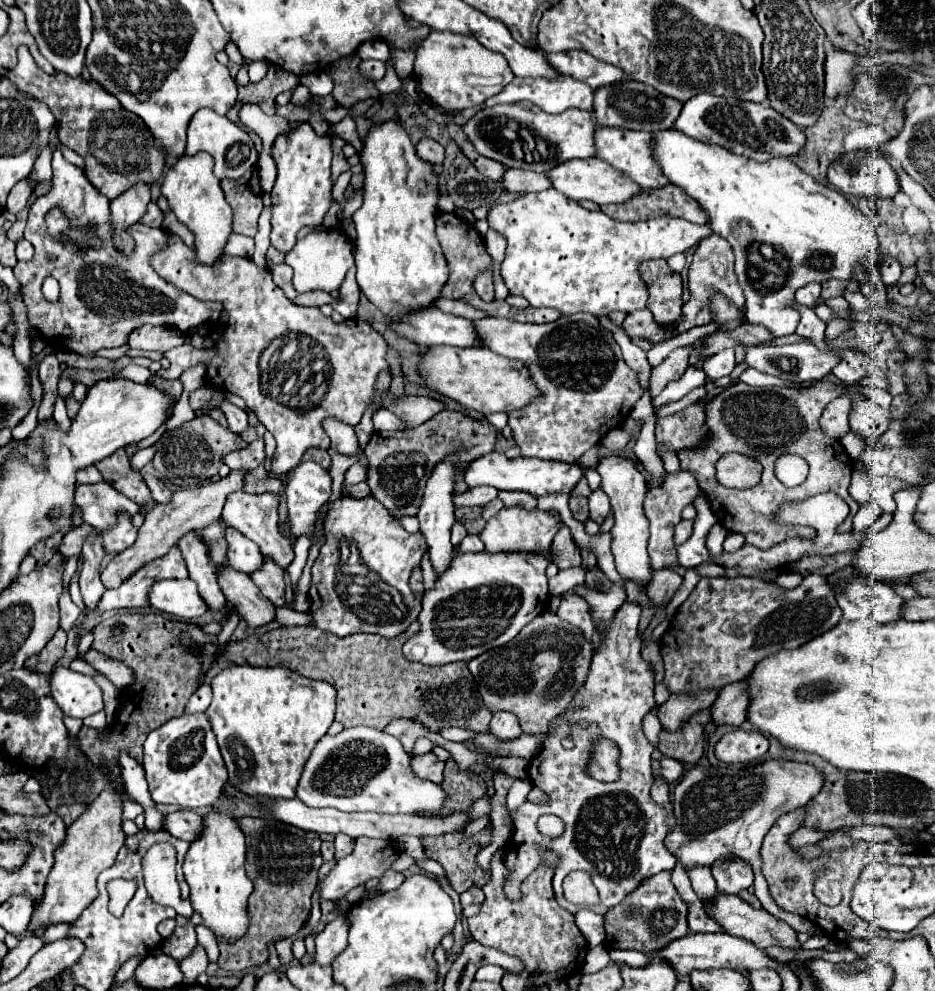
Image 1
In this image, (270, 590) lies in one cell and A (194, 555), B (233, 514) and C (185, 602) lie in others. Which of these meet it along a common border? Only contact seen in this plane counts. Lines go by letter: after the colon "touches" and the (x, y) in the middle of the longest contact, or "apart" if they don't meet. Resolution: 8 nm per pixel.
A: apart
B: touches (274, 561)
C: apart

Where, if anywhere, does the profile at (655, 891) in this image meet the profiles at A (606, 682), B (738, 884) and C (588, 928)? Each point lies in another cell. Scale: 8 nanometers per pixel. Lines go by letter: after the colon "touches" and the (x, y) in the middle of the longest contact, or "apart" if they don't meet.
A: touches (636, 888)
B: apart
C: touches (603, 930)

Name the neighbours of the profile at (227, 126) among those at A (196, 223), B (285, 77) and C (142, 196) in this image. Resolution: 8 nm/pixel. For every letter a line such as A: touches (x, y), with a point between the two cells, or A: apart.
A: touches (211, 158)
B: touches (233, 121)
C: apart

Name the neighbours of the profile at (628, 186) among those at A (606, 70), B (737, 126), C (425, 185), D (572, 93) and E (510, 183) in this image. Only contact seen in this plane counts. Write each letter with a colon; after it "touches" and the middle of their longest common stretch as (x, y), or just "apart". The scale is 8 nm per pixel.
A: apart
B: apart
C: apart
D: apart
E: touches (548, 179)

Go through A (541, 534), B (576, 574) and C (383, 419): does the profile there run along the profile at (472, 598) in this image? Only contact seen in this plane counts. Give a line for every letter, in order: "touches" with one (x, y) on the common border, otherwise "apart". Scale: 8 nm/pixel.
A: touches (516, 552)
B: touches (548, 588)
C: apart

